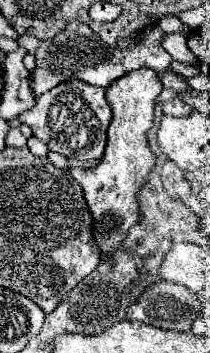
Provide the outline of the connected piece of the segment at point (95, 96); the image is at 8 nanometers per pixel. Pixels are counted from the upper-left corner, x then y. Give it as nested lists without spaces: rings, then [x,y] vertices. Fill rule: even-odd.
[[[69,80],[61,82],[61,86],[55,86],[47,94],[41,94],[37,98],[37,106],[23,112],[19,120],[27,124],[37,138],[45,140],[53,152],[77,160],[99,160],[107,144],[107,128],[113,116],[105,100],[105,88]]]

